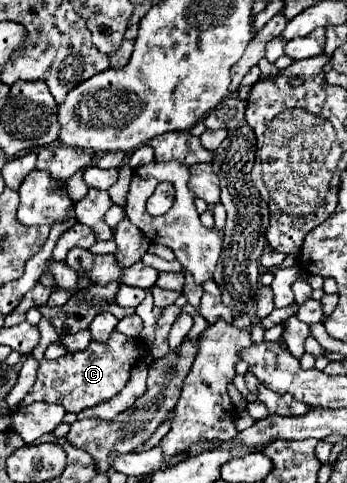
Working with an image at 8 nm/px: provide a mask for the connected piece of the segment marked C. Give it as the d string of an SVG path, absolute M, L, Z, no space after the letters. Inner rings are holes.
M41 318L39 332L39 343L32 351L33 356L41 364L37 382L35 382L33 390L25 396L25 400L19 404L19 408L29 406L37 400L45 400L45 402L61 404L67 412L77 414L85 408L107 402L123 390L123 386L127 384L127 380L131 376L131 370L137 366L137 362L141 362L141 354L147 352L147 346L139 338L127 338L125 334L113 332L109 336L109 340L105 342L91 342L85 352L65 354L57 360L45 360L43 343L49 346L55 342L55 328L53 328L53 324L49 324L47 318Z

